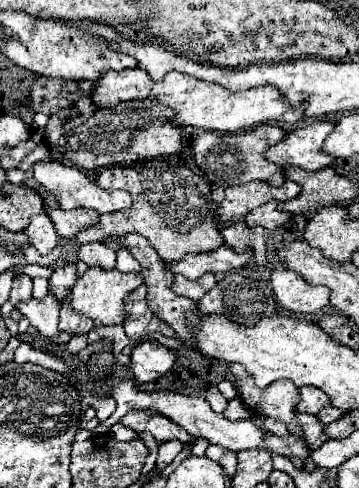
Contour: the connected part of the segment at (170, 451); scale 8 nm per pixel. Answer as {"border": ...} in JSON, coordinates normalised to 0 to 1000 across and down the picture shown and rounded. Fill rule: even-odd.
{"border":[[[471,902],[471,906],[454,906],[454,910],[443,910],[437,959],[443,959],[443,963],[465,959],[465,955],[471,955],[471,951],[487,943],[487,934],[493,934],[504,922],[510,922],[510,910],[504,910],[499,902]]]}

